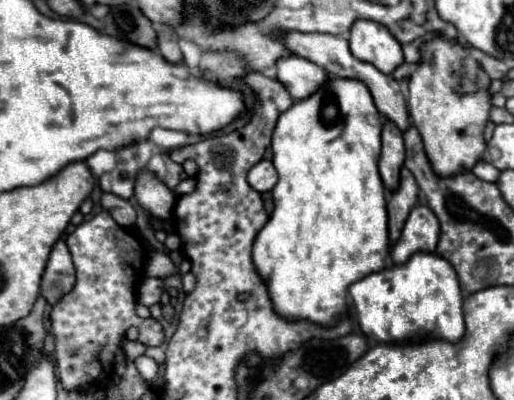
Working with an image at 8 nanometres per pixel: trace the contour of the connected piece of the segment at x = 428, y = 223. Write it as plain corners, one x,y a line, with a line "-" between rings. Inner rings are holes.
415,206
403,226
399,242
391,256
395,264
407,262
415,252
435,252
439,240
439,220
429,206

